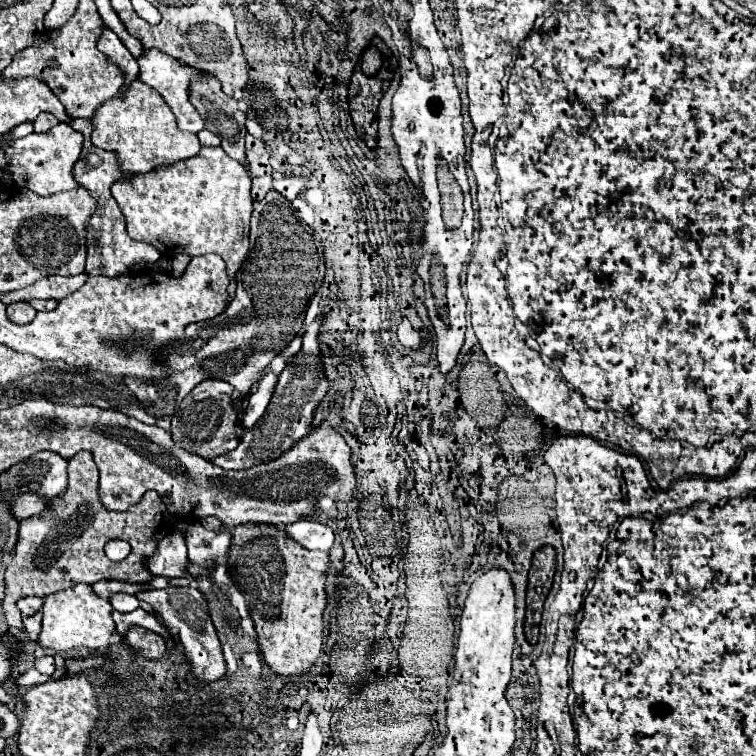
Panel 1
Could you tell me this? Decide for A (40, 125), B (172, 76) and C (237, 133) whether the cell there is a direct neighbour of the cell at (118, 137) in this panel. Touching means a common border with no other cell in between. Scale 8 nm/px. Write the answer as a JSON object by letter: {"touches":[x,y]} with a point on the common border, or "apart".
{"A":"apart","B":{"touches":[167,105]},"C":{"touches":[198,139]}}

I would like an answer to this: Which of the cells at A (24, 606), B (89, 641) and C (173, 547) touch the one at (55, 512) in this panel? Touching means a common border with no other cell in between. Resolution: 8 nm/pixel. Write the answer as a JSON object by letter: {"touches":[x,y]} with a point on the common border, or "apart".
{"A":{"touches":[22,597]},"B":{"touches":[66,589]},"C":{"touches":[155,553]}}

